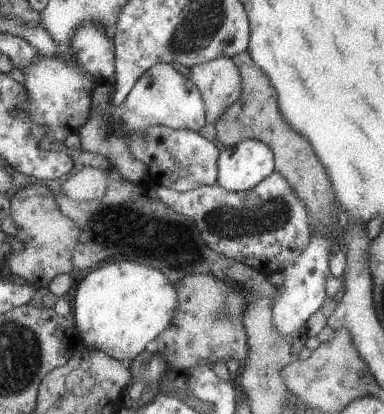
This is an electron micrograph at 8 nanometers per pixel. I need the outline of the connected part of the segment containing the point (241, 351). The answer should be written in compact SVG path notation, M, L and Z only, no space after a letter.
M209 274L186 275L172 286L176 289L176 311L168 327L149 343L151 351L159 354L173 371L182 372L192 365L246 359L248 345L242 317L248 294L244 286Z

